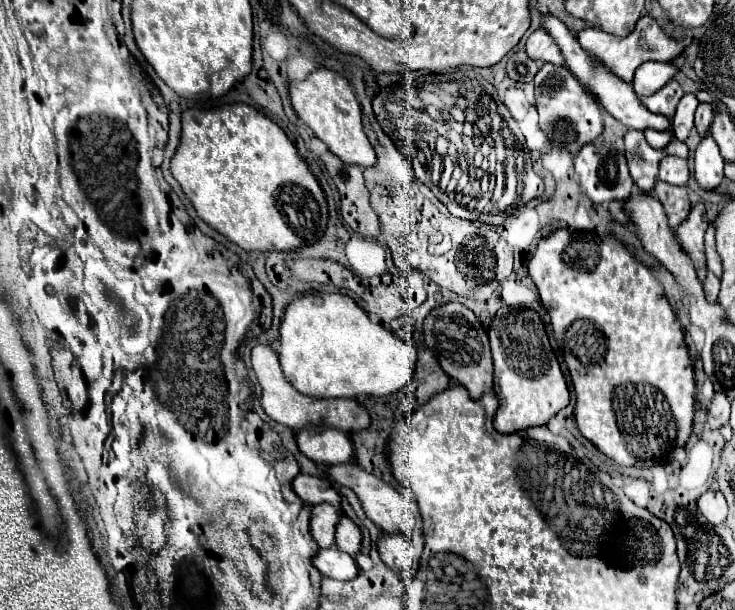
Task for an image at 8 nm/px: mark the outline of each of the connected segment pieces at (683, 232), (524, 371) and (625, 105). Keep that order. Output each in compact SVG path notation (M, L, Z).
M696 202L692 206L692 212L686 216L684 224L680 224L674 232L676 232L676 240L682 248L682 252L686 252L696 268L698 280L702 282L706 278L706 256L704 256L704 232L708 228L708 218L706 218L706 210L702 202Z
M500 308L488 330L494 358L494 390L500 402L494 428L502 434L518 432L546 422L568 406L570 394L560 364L548 344L542 318L530 308Z
M546 14L546 16L544 16L544 30L552 36L552 40L556 40L556 44L558 44L558 48L560 48L564 60L566 60L566 66L570 68L570 72L574 72L574 76L576 76L588 90L592 90L592 92L598 96L598 100L602 102L602 106L604 106L618 122L622 122L626 128L634 128L634 130L648 130L648 128L658 130L658 132L670 130L670 120L664 118L664 116L660 116L660 114L652 114L650 110L646 110L646 108L642 106L642 102L638 100L638 96L634 94L632 84L622 82L620 78L616 78L614 74L610 74L606 68L602 68L600 64L596 64L596 60L582 50L582 46L578 44L576 36L564 26L564 22L560 22L560 20L558 20L556 16L552 16L552 14Z

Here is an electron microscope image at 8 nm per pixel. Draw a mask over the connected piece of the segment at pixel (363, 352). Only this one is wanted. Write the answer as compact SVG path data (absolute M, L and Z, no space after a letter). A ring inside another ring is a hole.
M304 294L292 300L284 312L280 326L280 366L284 378L302 394L314 398L356 398L360 394L368 396L388 396L398 392L412 378L416 370L416 352L394 332L376 324L368 314L346 294Z

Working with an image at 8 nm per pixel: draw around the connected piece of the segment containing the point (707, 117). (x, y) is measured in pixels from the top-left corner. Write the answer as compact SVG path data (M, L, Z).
M702 102L700 106L698 106L698 110L696 110L696 128L698 128L698 132L700 132L700 136L706 136L706 130L708 130L708 126L710 126L710 122L712 122L712 104L708 104L708 102Z

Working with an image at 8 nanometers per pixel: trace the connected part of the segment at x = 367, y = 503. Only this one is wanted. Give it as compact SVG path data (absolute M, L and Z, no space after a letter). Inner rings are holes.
M348 462L348 464L338 464L338 466L330 466L328 470L328 476L340 484L340 486L348 486L350 490L354 490L354 494L358 496L366 516L382 530L382 532L402 532L402 534L410 534L412 528L414 528L414 516L412 512L408 510L408 504L404 500L404 496L394 490L390 484L386 484L384 480L364 472L356 462Z

